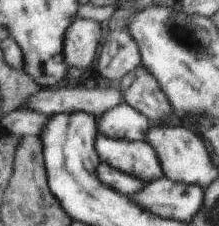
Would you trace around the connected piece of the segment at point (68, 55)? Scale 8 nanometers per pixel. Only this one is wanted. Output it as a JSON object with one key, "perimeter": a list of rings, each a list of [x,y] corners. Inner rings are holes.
{"perimeter":[[[78,16],[71,22],[64,35],[64,59],[69,68],[93,70],[102,39],[101,29],[99,22]]]}

